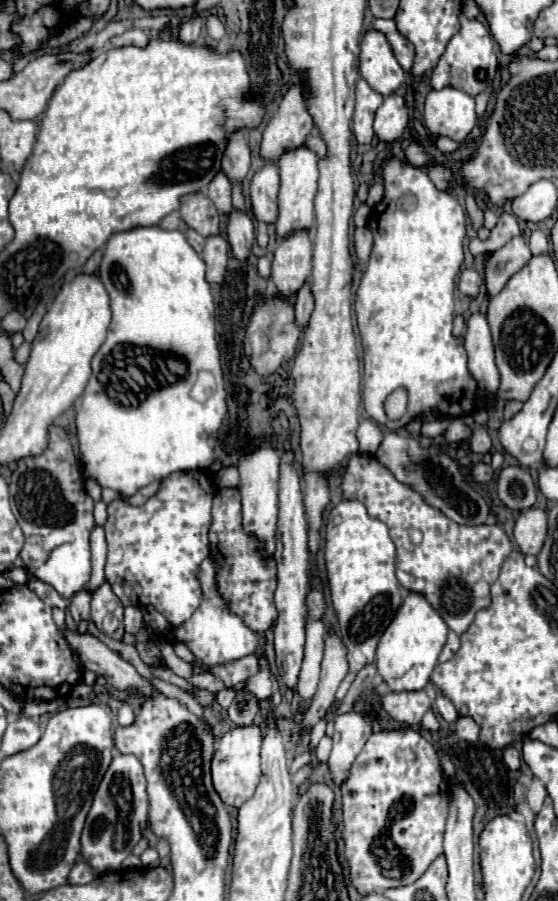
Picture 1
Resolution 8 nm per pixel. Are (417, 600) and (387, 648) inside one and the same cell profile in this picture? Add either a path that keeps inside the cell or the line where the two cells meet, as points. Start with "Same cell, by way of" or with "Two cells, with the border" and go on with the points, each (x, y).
Same cell, by way of (414, 619)

